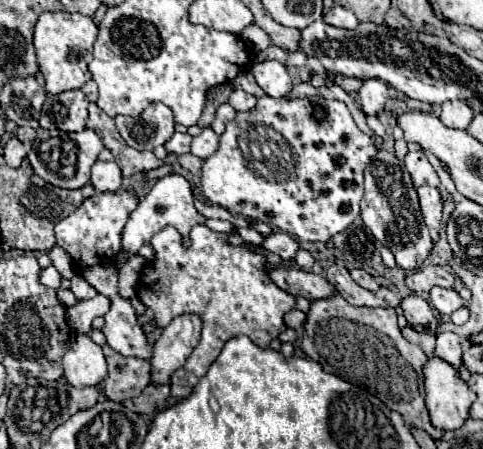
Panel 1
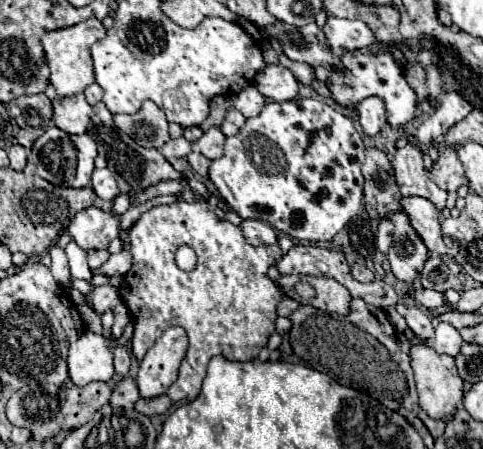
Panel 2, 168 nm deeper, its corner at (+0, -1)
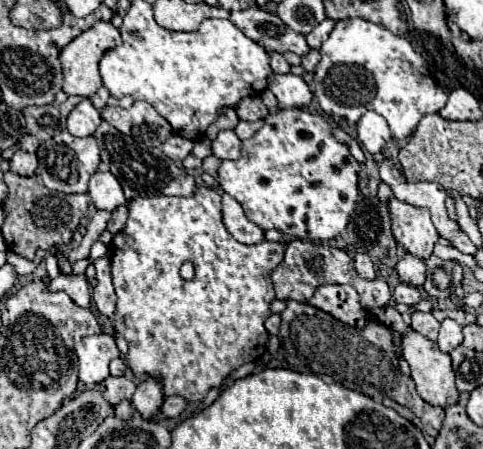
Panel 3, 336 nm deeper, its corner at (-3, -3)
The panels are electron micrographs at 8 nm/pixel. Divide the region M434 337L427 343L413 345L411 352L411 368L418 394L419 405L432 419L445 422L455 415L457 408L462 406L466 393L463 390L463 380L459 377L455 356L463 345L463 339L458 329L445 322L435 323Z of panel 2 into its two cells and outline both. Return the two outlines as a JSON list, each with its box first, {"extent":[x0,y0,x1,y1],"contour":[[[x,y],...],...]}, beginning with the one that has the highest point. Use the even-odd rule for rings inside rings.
[{"extent":[427,322,463,357],"contour":[[[445,322],[435,323],[434,337],[427,342],[436,353],[455,357],[463,345],[463,339],[458,329]]]},{"extent":[411,343,466,422],"contour":[[[427,343],[413,345],[411,352],[411,368],[418,394],[419,405],[432,419],[441,419],[445,422],[455,415],[457,408],[462,406],[466,393],[463,390],[463,380],[459,377],[454,357],[436,353]]]}]

